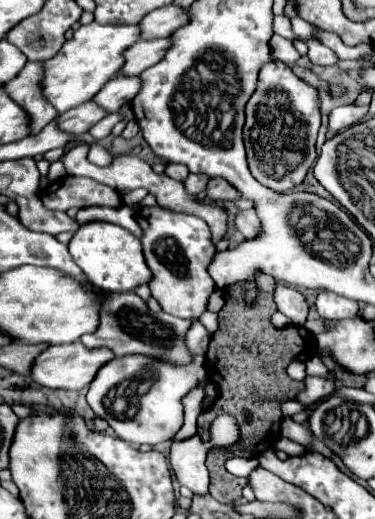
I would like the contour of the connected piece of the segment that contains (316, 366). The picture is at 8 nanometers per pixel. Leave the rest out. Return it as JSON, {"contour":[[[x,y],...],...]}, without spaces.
{"contour":[[[314,355],[314,357],[310,357],[310,359],[306,361],[306,371],[308,371],[308,375],[328,377],[328,369],[326,369],[326,365],[322,363],[322,359],[320,359],[318,355]]]}

